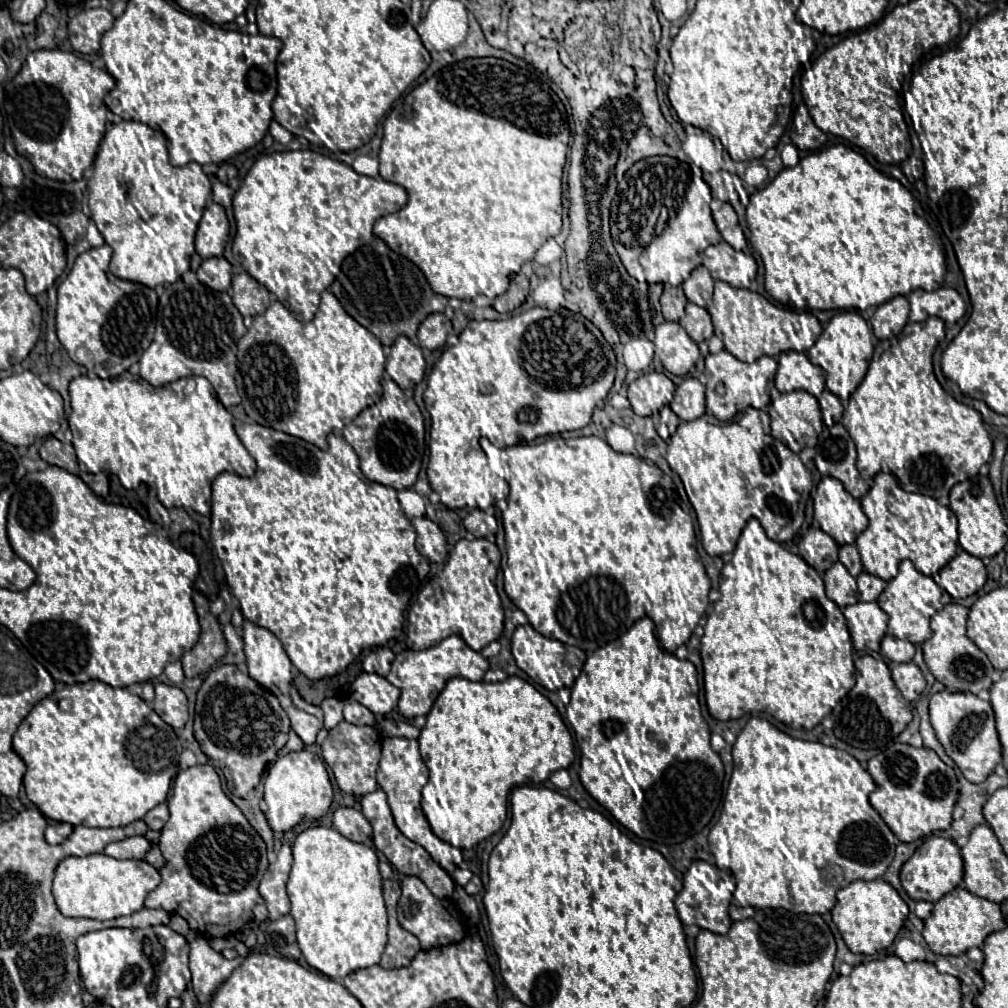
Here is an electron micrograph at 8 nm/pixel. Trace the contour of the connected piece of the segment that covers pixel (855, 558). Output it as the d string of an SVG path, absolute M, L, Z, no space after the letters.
M842 545L840 547L840 563L848 569L852 577L858 577L862 573L862 563L856 545Z

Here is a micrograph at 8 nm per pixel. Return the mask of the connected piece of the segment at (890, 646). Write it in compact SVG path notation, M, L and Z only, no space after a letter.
M886 635L882 639L882 649L880 651L888 661L894 661L894 663L908 663L914 657L914 645L910 641L896 639L892 635Z

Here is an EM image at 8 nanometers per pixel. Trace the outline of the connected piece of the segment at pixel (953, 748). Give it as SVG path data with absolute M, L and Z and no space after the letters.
M940 691L930 697L930 723L946 755L958 765L970 783L984 783L994 767L1002 763L1002 745L990 701L982 701L974 693Z

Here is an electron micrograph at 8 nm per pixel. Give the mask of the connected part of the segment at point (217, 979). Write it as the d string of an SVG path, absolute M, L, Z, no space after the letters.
M202 937L190 943L190 971L192 971L192 989L198 1003L208 1003L214 991L220 987L222 981L230 977L230 973L245 960L238 956L232 961L224 959L216 953Z

